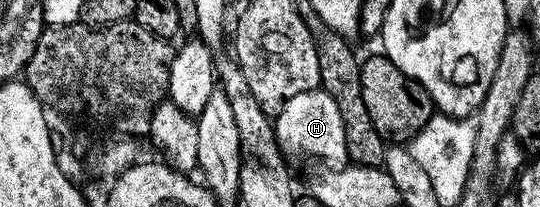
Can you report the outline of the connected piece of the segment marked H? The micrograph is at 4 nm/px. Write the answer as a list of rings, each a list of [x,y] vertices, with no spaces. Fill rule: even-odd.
[[[323,89],[298,93],[298,97],[290,97],[280,114],[274,119],[274,139],[281,143],[288,151],[296,155],[309,155],[312,159],[325,159],[328,165],[344,165],[349,162],[348,150],[346,149],[346,129],[342,125],[342,113],[338,113],[338,105],[330,93]]]

